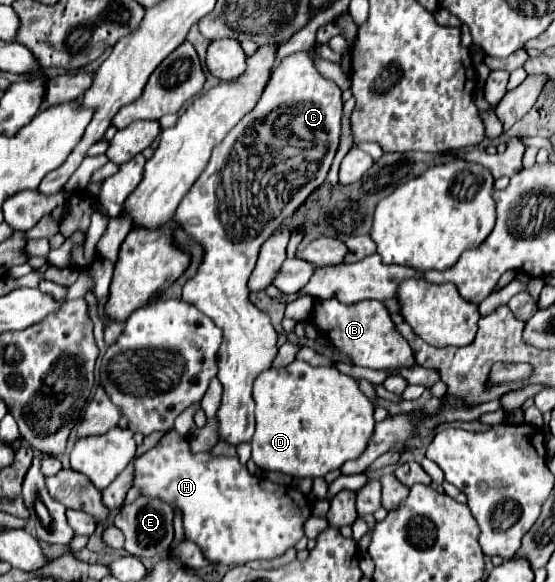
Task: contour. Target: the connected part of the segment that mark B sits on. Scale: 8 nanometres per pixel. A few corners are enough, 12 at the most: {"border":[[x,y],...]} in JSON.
{"border":[[317,300],[311,324],[355,366],[403,394],[409,342],[379,300]]}

